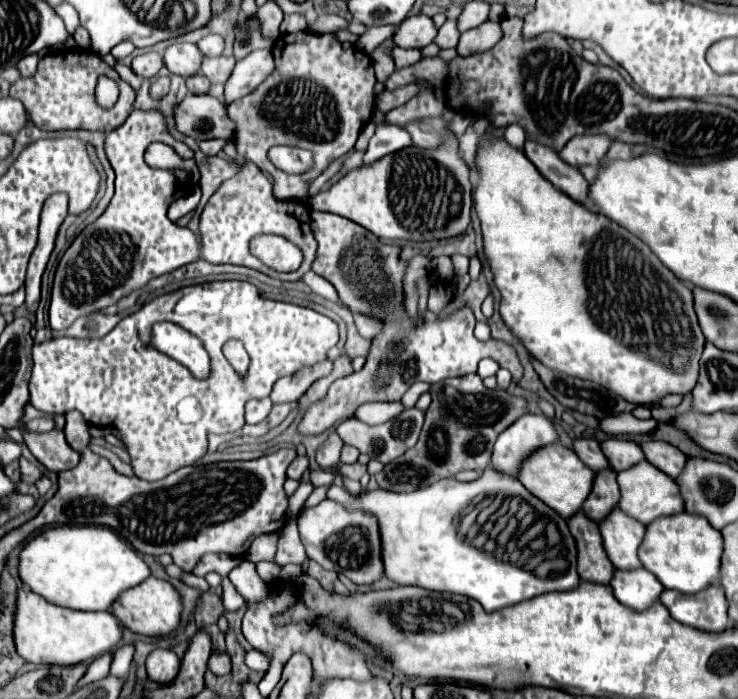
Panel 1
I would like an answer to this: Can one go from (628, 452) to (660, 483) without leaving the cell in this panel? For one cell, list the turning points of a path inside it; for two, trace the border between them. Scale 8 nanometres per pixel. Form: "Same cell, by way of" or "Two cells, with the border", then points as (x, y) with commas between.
Two cells, with the border (617, 473), (621, 472), (622, 470), (628, 470), (628, 468), (633, 468), (634, 466), (636, 466), (636, 464), (646, 461)

